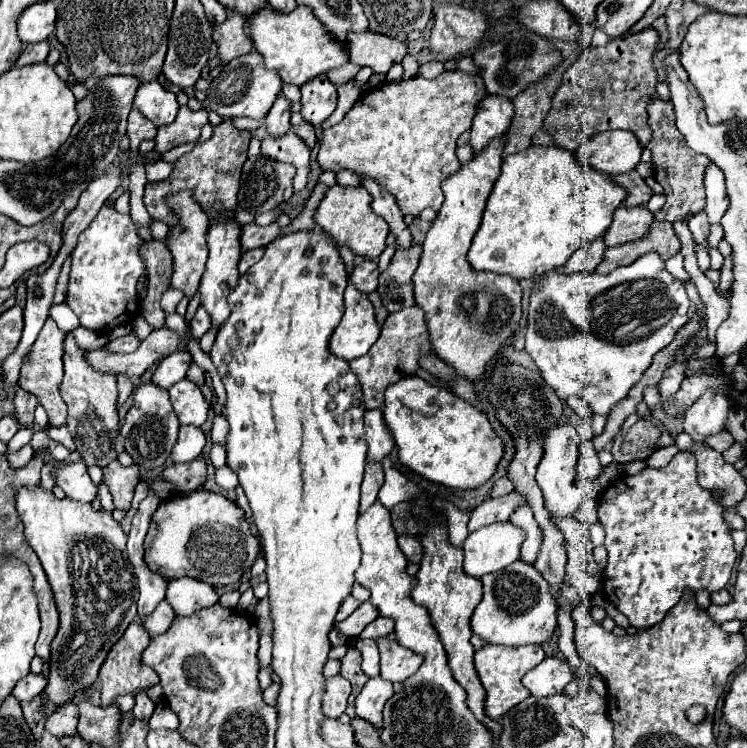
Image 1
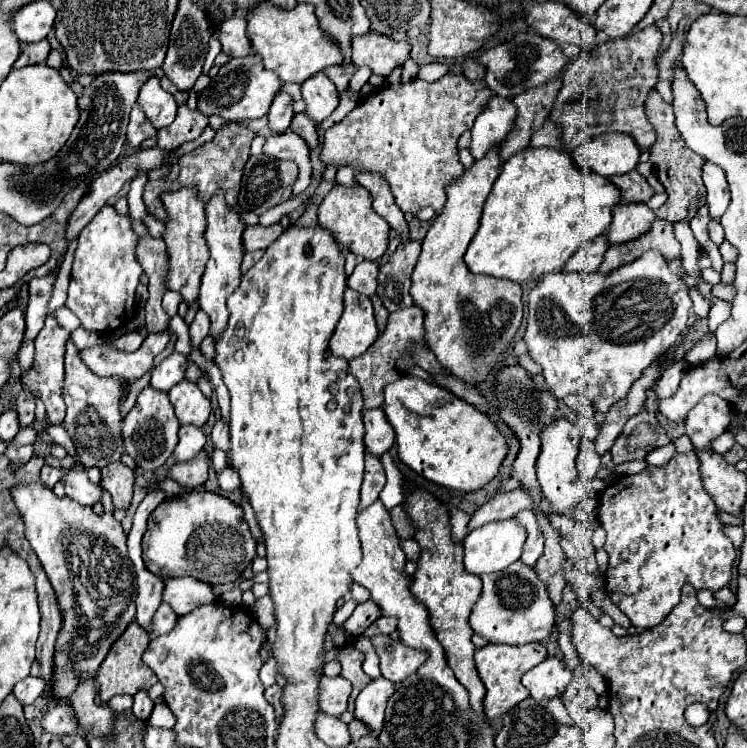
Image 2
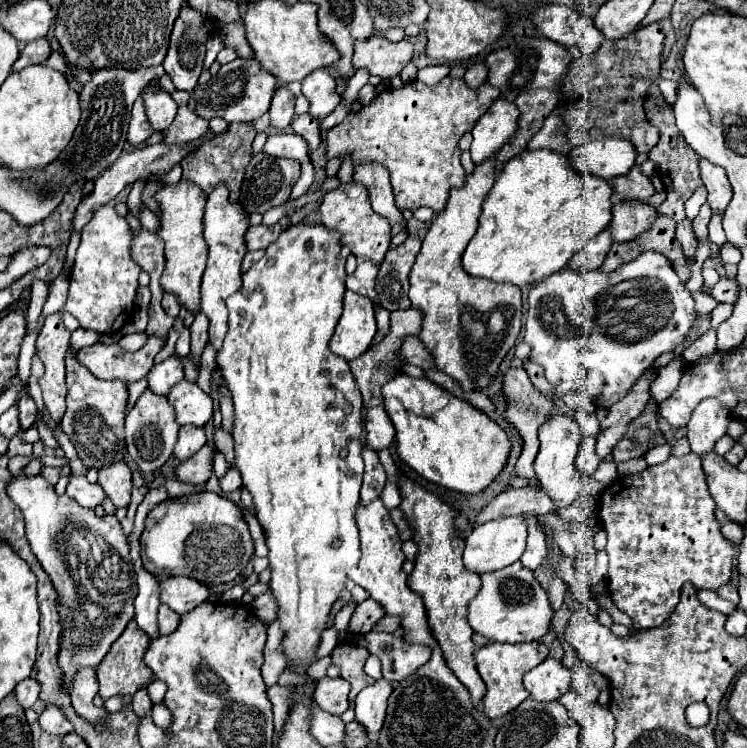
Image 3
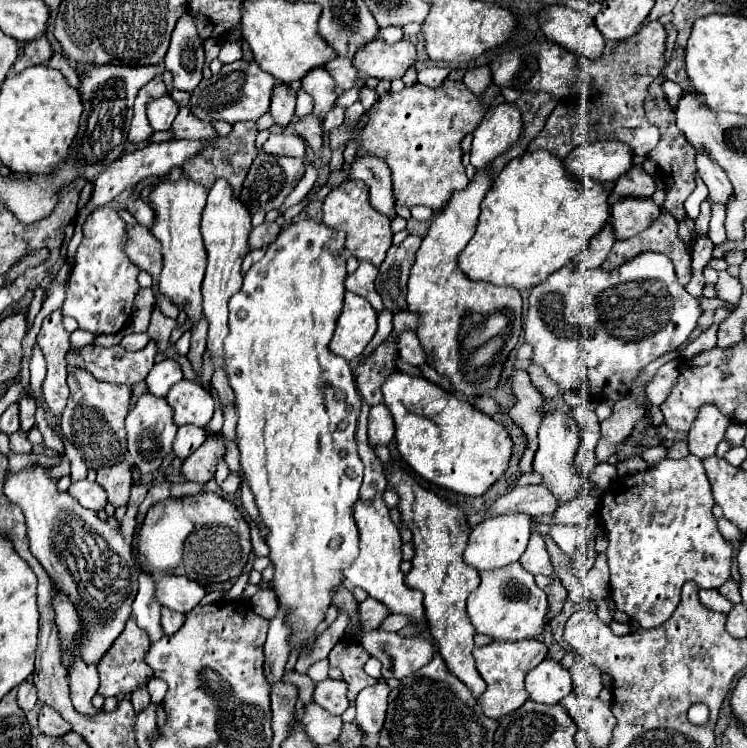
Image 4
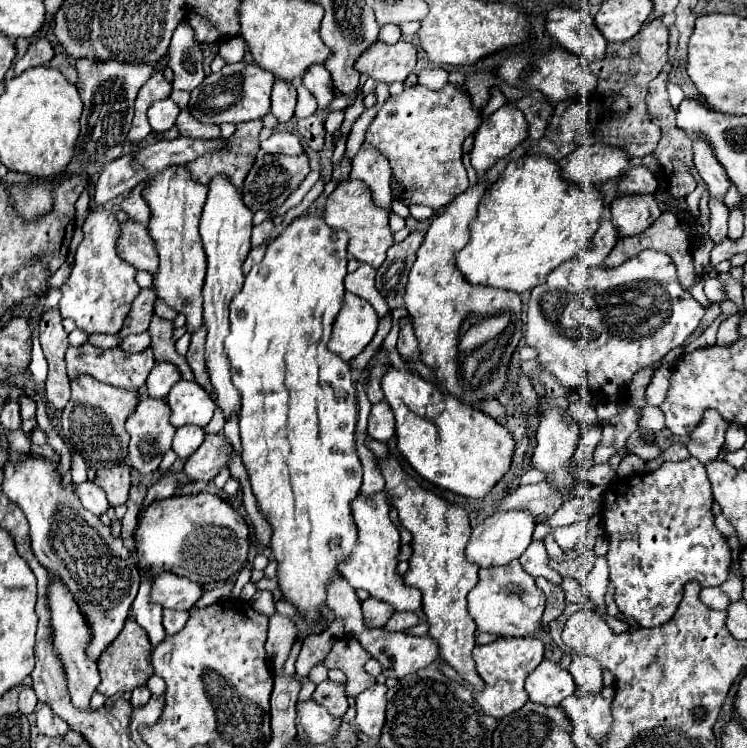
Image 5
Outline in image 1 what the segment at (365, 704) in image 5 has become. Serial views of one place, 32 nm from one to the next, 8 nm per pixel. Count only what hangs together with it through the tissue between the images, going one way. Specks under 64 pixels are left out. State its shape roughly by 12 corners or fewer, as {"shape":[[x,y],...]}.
{"shape":[[370,678],[356,698],[356,716],[382,724],[392,684]]}

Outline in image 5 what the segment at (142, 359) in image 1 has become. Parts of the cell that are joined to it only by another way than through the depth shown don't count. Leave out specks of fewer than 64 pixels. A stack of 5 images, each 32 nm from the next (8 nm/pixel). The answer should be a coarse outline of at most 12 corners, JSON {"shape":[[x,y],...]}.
{"shape":[[120,346],[68,348],[70,378],[100,382],[138,390],[152,366],[148,352]]}

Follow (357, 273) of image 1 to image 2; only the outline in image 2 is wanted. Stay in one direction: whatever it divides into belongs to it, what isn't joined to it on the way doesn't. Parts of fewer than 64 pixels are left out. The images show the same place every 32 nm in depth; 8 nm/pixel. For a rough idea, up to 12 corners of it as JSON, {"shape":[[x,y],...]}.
{"shape":[[362,260],[348,276],[360,294],[376,292],[378,262]]}

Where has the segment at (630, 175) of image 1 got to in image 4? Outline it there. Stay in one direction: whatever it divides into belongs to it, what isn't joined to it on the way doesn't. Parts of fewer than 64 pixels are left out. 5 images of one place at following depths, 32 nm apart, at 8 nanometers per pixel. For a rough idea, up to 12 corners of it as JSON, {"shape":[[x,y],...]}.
{"shape":[[642,166],[614,182],[616,198],[650,198],[656,188]]}

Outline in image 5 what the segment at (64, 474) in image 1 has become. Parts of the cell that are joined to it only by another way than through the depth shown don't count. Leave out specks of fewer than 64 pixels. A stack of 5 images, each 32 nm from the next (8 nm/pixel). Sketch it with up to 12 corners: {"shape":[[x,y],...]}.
{"shape":[[86,480],[74,486],[86,510],[100,516],[108,500],[98,484]]}

